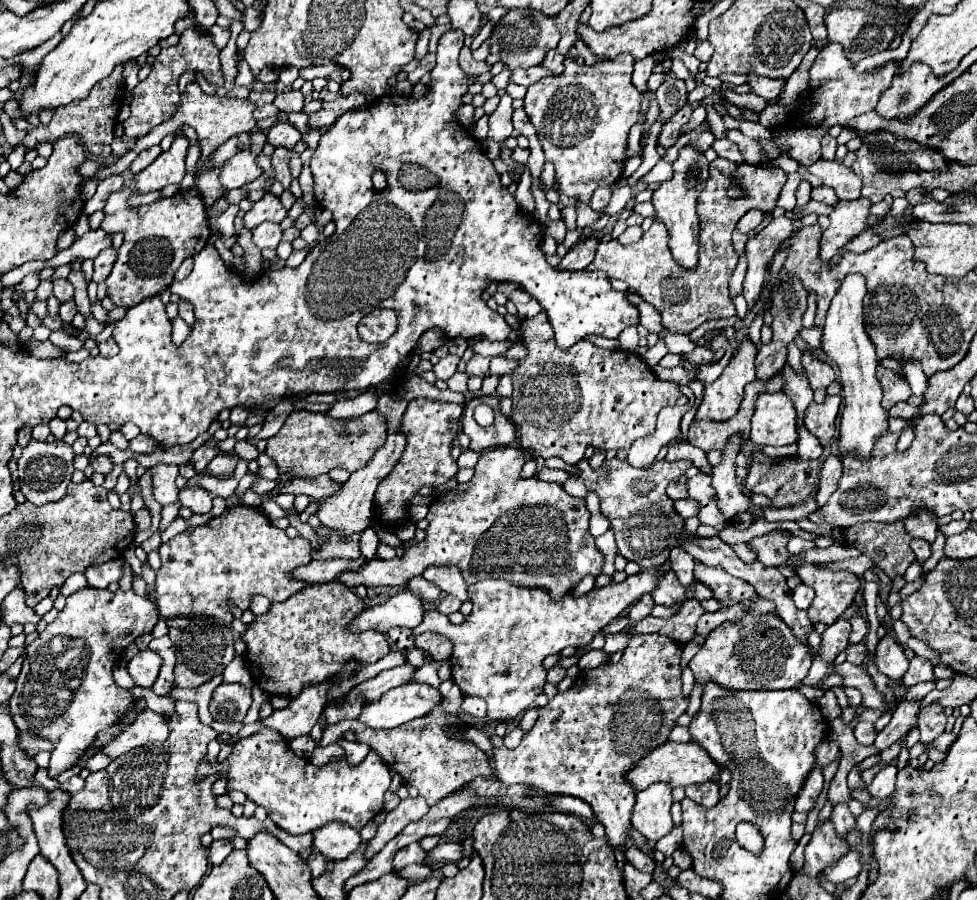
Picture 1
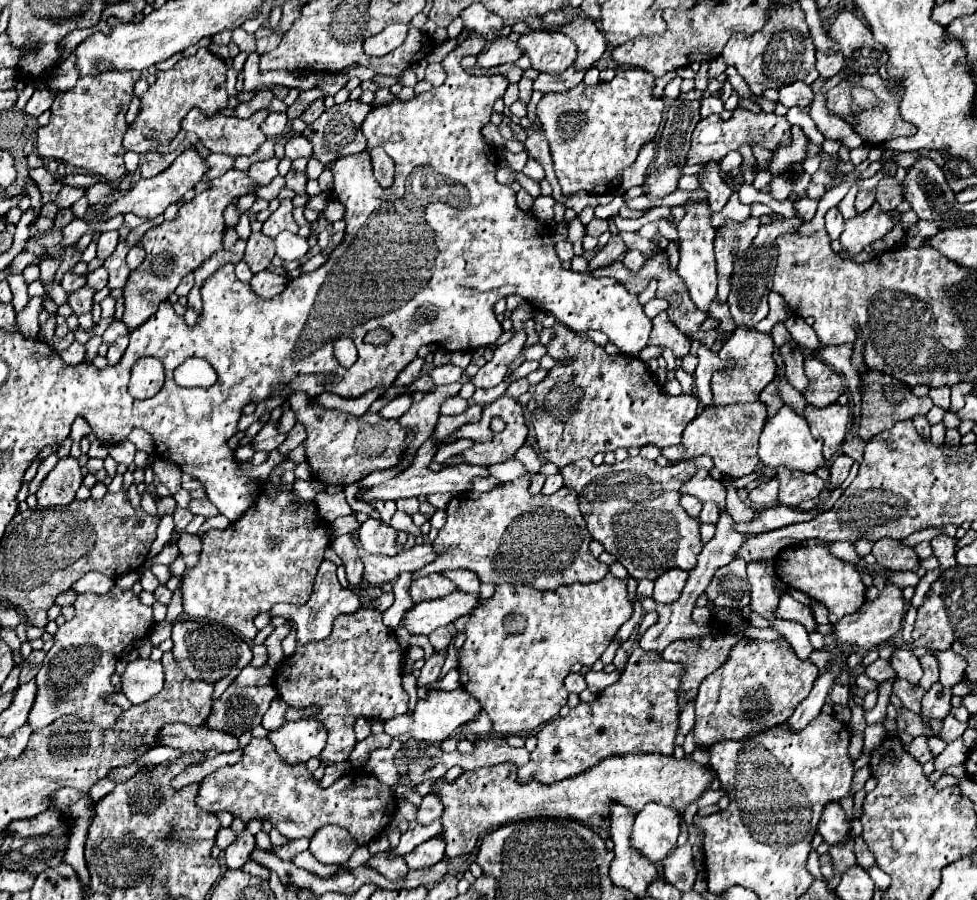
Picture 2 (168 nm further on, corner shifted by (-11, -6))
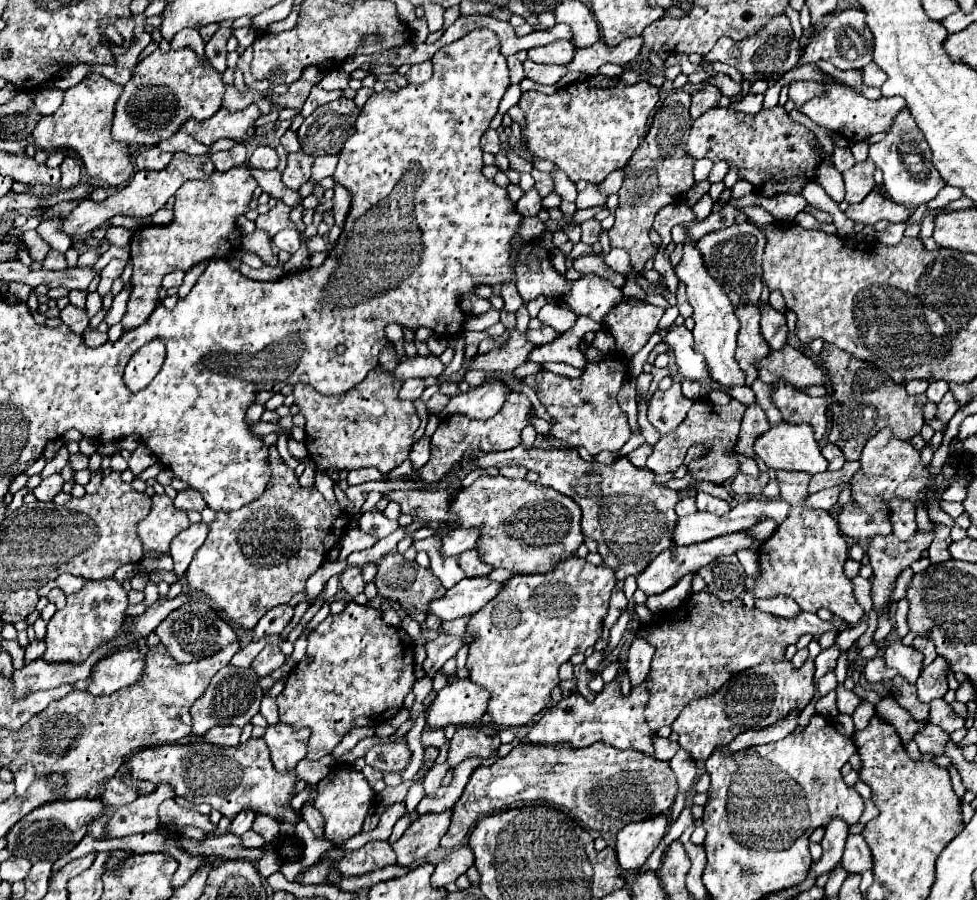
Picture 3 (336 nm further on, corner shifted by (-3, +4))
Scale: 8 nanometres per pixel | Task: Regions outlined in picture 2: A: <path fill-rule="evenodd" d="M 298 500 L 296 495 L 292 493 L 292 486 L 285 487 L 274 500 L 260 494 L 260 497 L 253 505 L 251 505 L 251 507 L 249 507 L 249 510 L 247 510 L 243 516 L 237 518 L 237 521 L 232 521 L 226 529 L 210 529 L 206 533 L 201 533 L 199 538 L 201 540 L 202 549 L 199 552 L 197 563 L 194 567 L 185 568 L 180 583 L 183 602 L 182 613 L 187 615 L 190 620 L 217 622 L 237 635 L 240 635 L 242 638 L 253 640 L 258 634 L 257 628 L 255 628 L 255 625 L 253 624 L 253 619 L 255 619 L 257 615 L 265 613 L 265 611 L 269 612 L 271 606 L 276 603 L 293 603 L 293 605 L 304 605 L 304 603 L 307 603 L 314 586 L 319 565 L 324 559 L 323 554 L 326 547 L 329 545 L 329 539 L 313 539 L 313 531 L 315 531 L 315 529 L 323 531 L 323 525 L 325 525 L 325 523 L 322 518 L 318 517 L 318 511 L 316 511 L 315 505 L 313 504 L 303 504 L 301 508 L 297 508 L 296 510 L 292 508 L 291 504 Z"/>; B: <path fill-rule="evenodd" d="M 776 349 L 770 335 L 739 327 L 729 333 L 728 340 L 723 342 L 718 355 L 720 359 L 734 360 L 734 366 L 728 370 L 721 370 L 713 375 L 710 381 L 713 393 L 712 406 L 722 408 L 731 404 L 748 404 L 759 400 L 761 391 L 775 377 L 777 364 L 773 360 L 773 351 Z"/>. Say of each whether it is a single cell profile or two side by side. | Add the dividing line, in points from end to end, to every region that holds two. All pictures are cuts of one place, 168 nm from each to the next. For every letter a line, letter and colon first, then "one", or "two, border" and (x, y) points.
A: one
B: one

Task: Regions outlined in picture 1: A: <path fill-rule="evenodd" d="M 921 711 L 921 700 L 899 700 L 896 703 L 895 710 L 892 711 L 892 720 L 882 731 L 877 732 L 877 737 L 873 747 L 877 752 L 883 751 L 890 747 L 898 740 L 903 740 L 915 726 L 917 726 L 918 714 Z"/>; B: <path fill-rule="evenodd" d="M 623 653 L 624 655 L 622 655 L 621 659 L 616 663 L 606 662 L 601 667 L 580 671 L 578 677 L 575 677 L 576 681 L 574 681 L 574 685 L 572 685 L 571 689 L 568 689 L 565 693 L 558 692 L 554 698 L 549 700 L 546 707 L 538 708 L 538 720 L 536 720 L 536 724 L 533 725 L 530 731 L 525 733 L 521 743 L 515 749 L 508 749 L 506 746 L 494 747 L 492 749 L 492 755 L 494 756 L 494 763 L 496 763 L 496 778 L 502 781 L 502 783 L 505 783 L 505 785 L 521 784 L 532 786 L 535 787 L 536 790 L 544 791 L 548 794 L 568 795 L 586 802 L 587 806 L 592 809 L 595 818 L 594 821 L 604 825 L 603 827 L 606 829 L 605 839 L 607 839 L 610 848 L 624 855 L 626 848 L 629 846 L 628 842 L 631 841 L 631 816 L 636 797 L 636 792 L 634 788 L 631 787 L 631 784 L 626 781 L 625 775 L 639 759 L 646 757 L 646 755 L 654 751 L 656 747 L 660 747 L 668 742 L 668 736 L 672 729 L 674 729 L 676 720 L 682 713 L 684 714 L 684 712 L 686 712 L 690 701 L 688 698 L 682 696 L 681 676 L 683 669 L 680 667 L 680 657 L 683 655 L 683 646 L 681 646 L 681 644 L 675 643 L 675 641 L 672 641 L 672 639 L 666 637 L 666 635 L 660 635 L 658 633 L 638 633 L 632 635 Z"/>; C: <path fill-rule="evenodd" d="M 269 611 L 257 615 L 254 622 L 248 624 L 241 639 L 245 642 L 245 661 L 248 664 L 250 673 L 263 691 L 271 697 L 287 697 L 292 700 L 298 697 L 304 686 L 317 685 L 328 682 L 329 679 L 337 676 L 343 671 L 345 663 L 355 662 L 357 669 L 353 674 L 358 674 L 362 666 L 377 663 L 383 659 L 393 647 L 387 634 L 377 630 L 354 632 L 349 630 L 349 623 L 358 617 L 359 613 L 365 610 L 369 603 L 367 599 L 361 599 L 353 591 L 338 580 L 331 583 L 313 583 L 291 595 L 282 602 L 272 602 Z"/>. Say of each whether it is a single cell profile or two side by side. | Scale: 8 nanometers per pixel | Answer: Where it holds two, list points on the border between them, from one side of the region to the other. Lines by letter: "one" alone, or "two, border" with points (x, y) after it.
A: one
B: one
C: one

